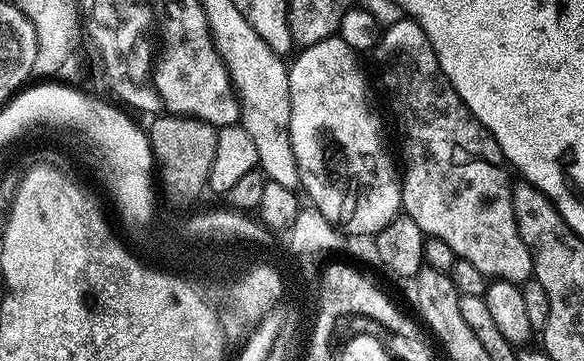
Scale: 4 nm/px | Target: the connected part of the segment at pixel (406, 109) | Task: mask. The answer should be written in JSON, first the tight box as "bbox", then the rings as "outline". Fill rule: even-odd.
{"bbox":[372,17,534,285],"outline":[[[403,17],[396,21],[395,24],[385,28],[384,38],[373,52],[372,58],[378,62],[378,75],[382,78],[382,87],[386,90],[386,99],[390,102],[390,111],[394,114],[394,123],[398,126],[398,135],[402,138],[402,159],[406,162],[406,168],[403,166],[400,171],[402,211],[412,221],[418,219],[416,225],[422,223],[420,227],[421,230],[426,227],[423,235],[439,238],[440,241],[444,241],[445,245],[451,247],[457,258],[463,259],[464,261],[472,261],[472,265],[476,265],[476,269],[480,269],[482,275],[489,277],[491,280],[503,279],[509,283],[517,283],[519,285],[527,282],[527,280],[533,276],[534,262],[530,256],[530,250],[524,245],[524,241],[518,232],[517,217],[513,209],[515,184],[513,182],[510,183],[510,175],[512,176],[511,168],[502,155],[500,145],[496,145],[496,141],[490,136],[489,131],[487,131],[486,128],[482,126],[482,122],[466,108],[464,101],[456,93],[456,89],[452,89],[452,85],[444,77],[444,73],[438,64],[436,53],[428,41],[424,29],[420,29],[420,25],[415,19]]]}

